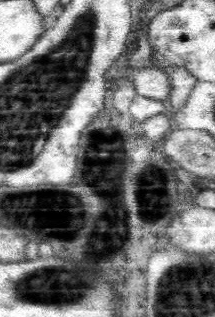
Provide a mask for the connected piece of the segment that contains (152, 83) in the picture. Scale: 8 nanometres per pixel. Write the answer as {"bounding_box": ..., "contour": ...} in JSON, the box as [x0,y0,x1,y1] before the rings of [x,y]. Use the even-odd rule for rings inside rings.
{"bounding_box":[132,70,173,103],"contour":[[[163,70],[138,71],[132,78],[137,81],[137,92],[159,102],[168,103],[169,96],[173,94],[171,74]]]}

